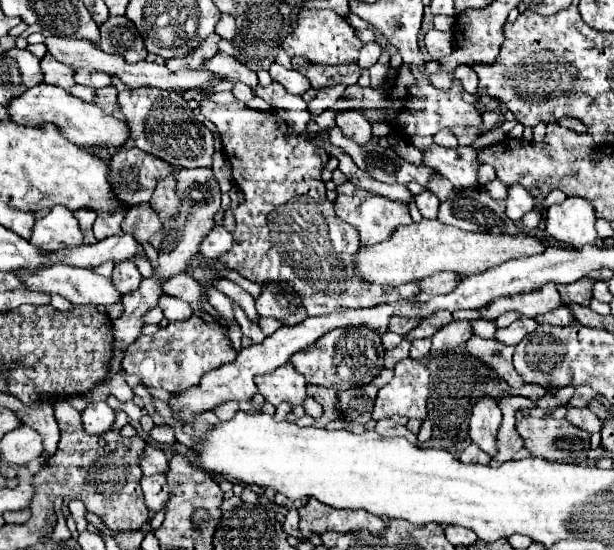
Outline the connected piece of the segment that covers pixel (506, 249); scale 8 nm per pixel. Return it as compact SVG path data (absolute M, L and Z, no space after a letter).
M422 220L420 224L398 226L384 242L372 246L360 246L360 250L356 252L354 266L356 272L370 284L398 286L398 284L422 280L426 276L434 276L444 270L456 272L460 276L468 276L504 264L512 258L540 254L542 250L546 250L546 244L530 234L492 236L482 232L464 232L456 226L442 224L440 220Z

